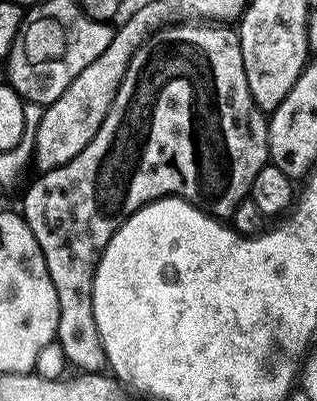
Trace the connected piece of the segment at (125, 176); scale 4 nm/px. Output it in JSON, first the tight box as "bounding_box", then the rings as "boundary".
{"bounding_box":[21,21,269,373],"boundary":[[[191,21],[177,23],[173,27],[163,28],[156,35],[150,35],[137,49],[135,59],[147,60],[139,68],[136,66],[122,75],[117,89],[117,97],[113,97],[113,105],[109,109],[109,113],[105,113],[105,121],[101,121],[101,129],[97,129],[93,141],[89,141],[89,145],[85,145],[85,149],[81,149],[81,153],[77,153],[77,157],[73,157],[73,161],[69,161],[52,171],[42,172],[38,176],[39,180],[23,195],[21,214],[24,221],[29,225],[33,237],[37,237],[37,245],[41,245],[41,253],[45,257],[49,277],[53,277],[53,285],[57,289],[57,301],[59,302],[57,341],[65,353],[68,364],[79,373],[99,373],[107,367],[107,353],[103,348],[103,342],[99,340],[97,321],[93,321],[93,277],[105,245],[109,245],[113,233],[117,233],[119,226],[130,215],[137,213],[137,209],[141,209],[146,203],[152,203],[155,199],[165,199],[169,195],[178,195],[180,199],[187,199],[217,219],[230,220],[229,217],[238,209],[239,202],[242,199],[244,202],[250,196],[253,177],[257,177],[257,173],[261,173],[261,169],[268,166],[269,163],[267,149],[268,120],[251,96],[249,81],[246,77],[245,61],[243,60],[243,49],[238,30],[234,26],[216,25],[211,21],[203,21],[198,25]]]}

